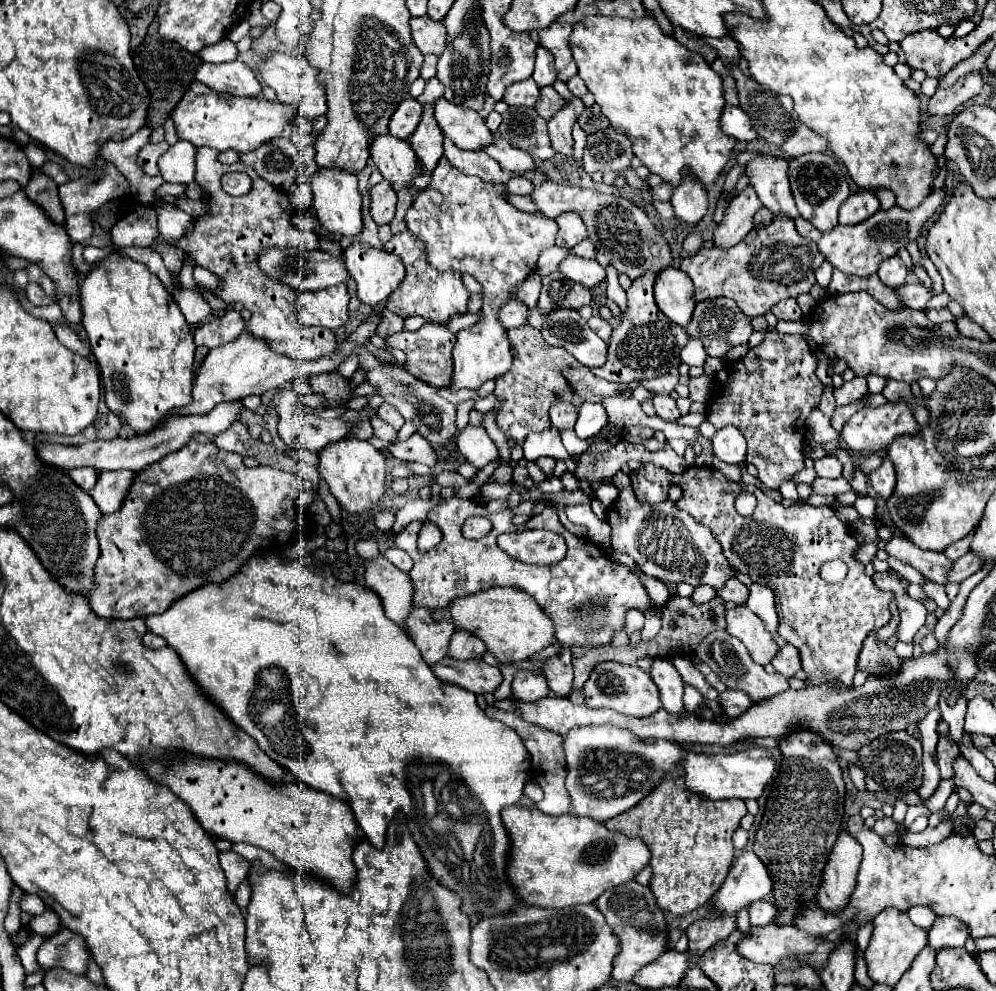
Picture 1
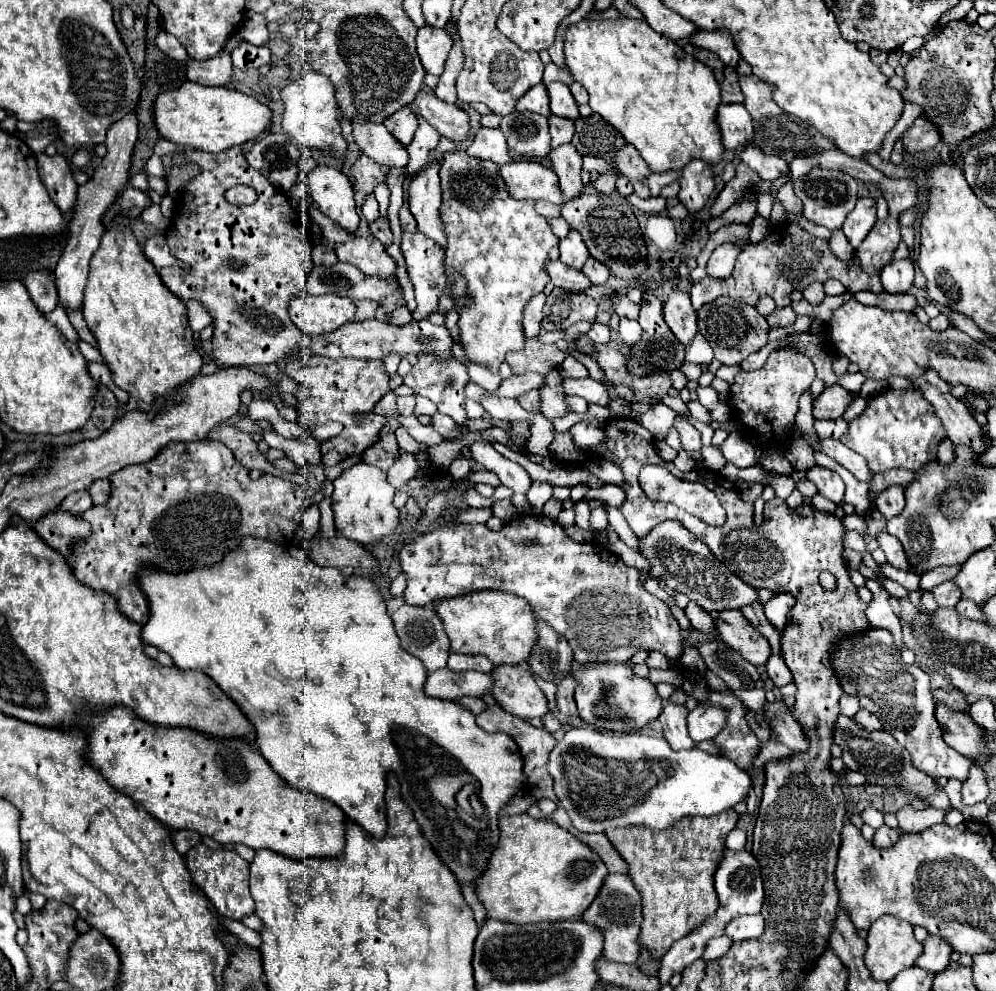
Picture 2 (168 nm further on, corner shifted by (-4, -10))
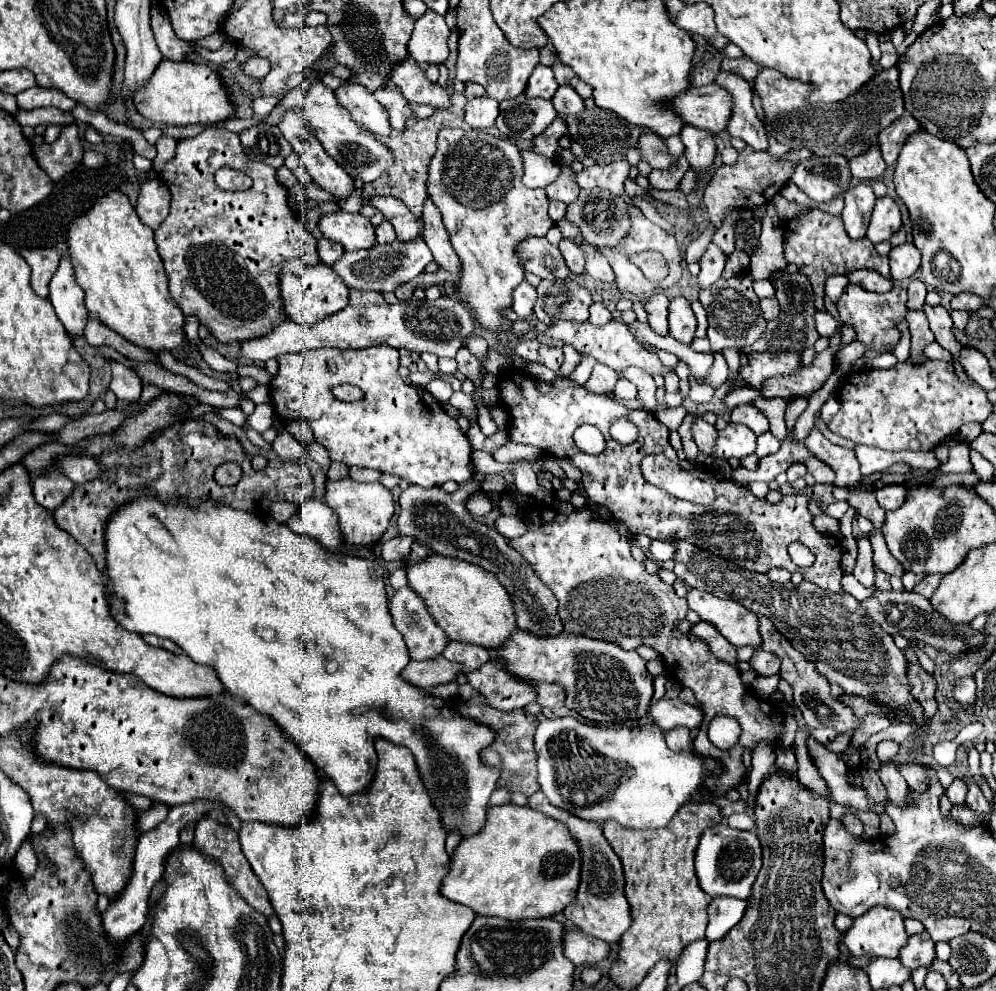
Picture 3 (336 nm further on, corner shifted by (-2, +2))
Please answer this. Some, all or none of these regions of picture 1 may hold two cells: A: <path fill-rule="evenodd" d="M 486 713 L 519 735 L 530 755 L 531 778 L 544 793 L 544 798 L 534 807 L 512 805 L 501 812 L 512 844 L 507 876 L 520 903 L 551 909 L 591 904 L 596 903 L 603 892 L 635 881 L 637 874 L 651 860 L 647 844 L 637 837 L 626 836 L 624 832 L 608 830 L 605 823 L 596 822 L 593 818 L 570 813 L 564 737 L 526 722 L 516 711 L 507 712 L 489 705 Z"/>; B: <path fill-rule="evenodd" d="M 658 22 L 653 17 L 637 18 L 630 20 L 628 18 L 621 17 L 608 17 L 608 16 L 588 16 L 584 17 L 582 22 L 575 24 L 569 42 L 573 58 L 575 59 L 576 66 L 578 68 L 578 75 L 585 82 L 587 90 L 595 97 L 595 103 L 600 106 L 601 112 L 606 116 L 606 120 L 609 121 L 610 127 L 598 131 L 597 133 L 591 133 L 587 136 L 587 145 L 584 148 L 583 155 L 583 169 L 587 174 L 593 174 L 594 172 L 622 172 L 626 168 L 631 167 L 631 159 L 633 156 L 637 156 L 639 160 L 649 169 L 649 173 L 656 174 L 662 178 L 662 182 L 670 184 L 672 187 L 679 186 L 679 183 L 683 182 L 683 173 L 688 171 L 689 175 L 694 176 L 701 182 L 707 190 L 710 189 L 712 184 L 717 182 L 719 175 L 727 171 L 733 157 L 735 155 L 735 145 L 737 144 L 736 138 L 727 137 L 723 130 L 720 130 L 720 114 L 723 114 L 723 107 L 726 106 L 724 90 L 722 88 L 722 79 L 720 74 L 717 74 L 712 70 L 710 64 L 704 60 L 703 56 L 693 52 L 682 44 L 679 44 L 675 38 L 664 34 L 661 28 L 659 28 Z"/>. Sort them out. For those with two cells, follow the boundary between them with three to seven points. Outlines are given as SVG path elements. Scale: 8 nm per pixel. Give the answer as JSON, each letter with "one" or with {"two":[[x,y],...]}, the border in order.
{"A":{"two":[[535,806],[547,814],[563,815],[570,813]]},"B":{"two":[[610,128],[619,131],[630,141],[633,155]]}}

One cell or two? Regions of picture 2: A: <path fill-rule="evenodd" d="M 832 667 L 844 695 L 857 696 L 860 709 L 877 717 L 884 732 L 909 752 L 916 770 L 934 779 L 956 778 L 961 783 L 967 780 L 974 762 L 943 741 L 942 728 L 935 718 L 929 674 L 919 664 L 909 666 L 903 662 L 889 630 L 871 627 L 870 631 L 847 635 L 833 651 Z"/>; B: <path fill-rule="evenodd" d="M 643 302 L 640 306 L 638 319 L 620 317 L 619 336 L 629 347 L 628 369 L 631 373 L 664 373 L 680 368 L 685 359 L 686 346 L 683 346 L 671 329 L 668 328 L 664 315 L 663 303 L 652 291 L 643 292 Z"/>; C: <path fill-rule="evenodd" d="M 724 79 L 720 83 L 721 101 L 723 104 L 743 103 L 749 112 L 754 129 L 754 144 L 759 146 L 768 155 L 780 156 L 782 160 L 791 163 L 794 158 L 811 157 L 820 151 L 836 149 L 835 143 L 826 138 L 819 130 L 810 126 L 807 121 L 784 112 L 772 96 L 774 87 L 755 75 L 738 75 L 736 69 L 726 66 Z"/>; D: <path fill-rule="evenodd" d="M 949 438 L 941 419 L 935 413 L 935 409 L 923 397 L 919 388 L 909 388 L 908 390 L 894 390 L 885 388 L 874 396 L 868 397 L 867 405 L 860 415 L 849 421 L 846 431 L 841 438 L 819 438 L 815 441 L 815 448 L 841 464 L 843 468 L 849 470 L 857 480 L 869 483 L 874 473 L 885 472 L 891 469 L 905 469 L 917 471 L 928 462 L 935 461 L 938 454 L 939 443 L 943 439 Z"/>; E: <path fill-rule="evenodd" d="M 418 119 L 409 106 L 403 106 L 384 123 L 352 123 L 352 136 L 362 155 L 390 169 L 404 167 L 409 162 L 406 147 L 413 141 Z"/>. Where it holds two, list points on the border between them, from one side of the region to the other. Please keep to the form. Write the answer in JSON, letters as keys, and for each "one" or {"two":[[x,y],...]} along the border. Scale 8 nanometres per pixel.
{"A":"one","B":{"two":[[638,319],[637,321],[642,331],[641,337],[638,342],[629,347]]},"C":{"two":[[738,75],[738,84],[743,94],[742,102]]},"D":{"two":[[837,439],[859,453],[866,460],[868,467],[873,473]]},"E":{"two":[[384,123],[386,129],[405,147]]}}

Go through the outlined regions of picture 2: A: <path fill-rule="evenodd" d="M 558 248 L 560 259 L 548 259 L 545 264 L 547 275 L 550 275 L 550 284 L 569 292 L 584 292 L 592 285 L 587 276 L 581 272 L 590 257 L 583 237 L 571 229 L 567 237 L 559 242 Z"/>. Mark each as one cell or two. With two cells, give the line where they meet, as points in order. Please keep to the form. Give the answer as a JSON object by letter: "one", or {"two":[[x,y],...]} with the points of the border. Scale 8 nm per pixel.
{"A":{"two":[[559,259],[567,265],[580,270]]}}

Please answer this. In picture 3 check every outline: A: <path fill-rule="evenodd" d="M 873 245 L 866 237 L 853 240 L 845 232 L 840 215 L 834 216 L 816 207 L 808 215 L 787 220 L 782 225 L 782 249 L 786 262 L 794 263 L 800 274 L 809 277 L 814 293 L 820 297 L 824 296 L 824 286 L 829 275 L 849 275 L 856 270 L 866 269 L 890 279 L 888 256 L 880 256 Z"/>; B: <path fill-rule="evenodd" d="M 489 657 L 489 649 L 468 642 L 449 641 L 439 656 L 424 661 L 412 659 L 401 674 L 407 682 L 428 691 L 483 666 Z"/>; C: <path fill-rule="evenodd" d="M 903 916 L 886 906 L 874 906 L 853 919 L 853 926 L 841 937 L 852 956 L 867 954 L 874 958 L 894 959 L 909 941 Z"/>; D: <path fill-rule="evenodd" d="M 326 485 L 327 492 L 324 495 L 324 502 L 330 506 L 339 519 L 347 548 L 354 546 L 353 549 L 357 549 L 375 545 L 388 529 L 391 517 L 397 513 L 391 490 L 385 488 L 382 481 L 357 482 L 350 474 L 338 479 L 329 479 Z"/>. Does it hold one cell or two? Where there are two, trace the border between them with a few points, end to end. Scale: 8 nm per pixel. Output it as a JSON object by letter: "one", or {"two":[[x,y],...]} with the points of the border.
{"A":"one","B":{"two":[[439,655],[458,663],[462,672]]},"C":"one","D":"one"}

